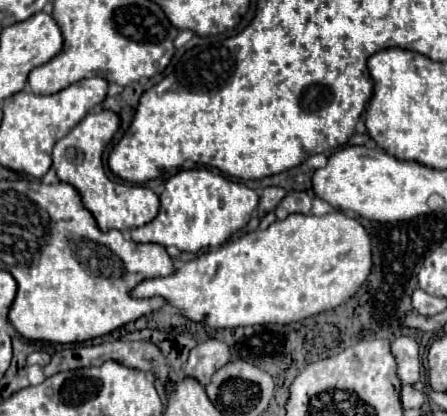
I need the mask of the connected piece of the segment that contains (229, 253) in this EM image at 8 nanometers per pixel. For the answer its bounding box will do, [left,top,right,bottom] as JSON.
[133,213,371,329]

